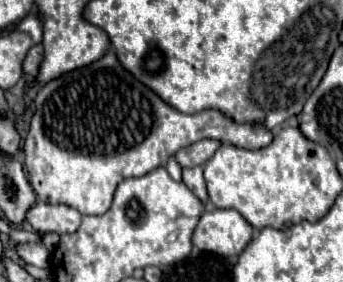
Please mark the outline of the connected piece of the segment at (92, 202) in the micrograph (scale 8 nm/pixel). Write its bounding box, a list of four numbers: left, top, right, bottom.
[25,49,273,215]

